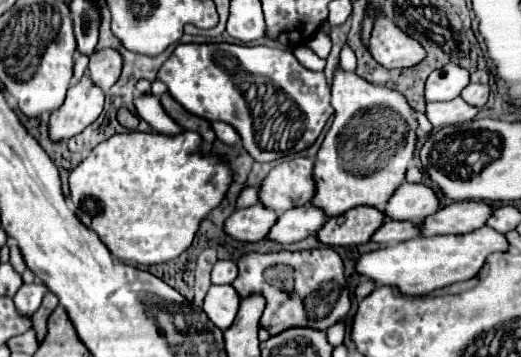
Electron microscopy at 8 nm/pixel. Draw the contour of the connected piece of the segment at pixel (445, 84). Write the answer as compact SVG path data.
M446 64L428 76L426 88L424 88L424 98L426 98L426 102L452 100L452 98L460 96L462 88L468 84L468 80L470 80L468 70L454 66L454 64Z

